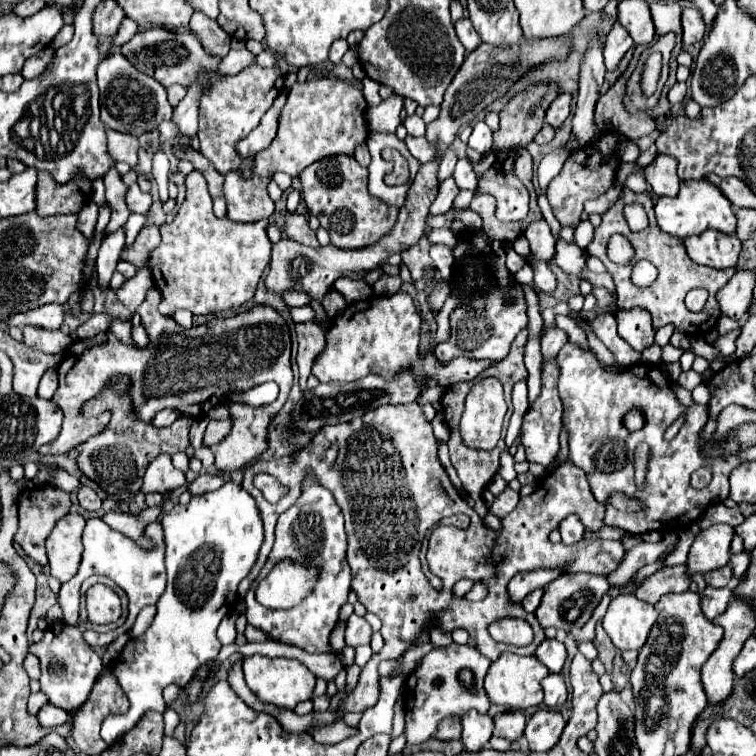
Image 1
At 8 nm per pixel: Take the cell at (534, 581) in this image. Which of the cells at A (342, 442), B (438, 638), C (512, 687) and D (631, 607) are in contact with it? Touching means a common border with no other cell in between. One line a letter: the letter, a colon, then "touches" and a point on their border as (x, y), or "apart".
A: touches (527, 571)
B: apart
C: apart
D: apart

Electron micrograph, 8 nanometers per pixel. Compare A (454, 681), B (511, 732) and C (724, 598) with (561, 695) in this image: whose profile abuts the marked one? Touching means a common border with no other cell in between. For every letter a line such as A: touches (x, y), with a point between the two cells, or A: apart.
A: apart
B: apart
C: apart

